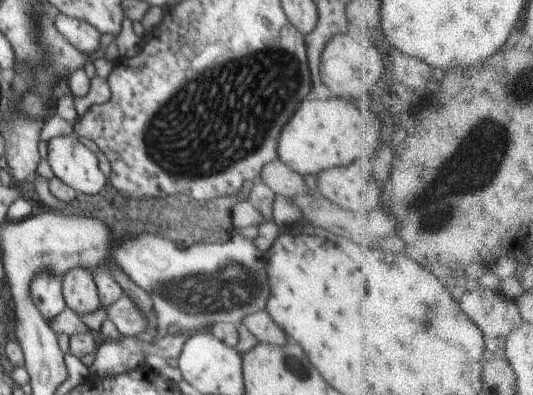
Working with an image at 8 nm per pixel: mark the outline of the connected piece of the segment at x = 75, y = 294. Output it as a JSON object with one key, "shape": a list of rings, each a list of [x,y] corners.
{"shape":[[[75,268],[64,274],[62,294],[65,306],[79,317],[92,314],[101,307],[93,274],[86,268]]]}

